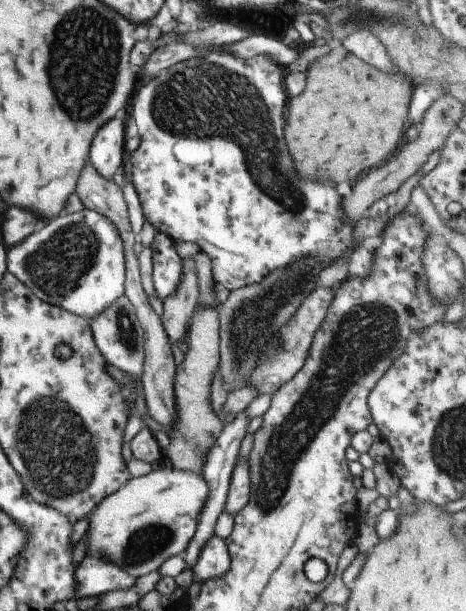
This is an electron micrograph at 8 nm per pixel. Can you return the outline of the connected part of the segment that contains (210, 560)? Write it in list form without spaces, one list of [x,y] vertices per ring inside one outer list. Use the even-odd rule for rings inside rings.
[[[212,535],[212,538],[204,544],[204,548],[198,554],[196,564],[192,566],[192,583],[201,583],[204,580],[220,578],[230,568],[230,557],[223,538]]]

